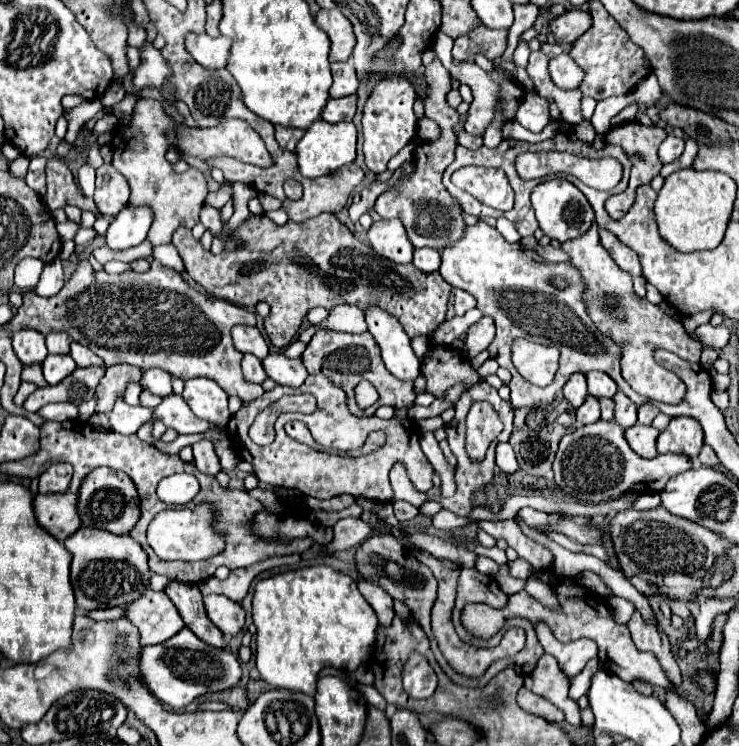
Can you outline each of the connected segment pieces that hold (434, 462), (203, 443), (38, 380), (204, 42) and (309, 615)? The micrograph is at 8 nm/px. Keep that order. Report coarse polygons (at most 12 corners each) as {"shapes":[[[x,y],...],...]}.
{"shapes":[[[424,432],[420,446],[440,475],[441,496],[456,491],[455,469],[445,460],[434,433]],[[210,440],[194,448],[194,464],[202,474],[222,470]],[[41,364],[23,365],[21,380],[48,386]],[[188,34],[186,50],[208,70],[226,66],[230,38]],[[330,566],[258,580],[256,666],[310,696],[368,662],[376,614]]]}

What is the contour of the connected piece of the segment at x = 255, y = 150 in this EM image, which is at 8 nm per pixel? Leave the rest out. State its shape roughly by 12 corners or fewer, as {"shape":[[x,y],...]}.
{"shape":[[244,120],[178,128],[182,154],[228,156],[270,166],[262,138]]}

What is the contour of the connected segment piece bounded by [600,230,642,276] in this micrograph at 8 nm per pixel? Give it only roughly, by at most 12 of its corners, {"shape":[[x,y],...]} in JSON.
{"shape":[[612,232],[600,242],[622,270],[642,276],[638,256]]}

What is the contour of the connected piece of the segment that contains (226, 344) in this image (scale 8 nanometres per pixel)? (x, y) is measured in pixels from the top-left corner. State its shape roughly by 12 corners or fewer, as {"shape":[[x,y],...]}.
{"shape":[[82,260],[56,296],[24,292],[2,332],[70,332],[78,366],[204,376],[250,402],[234,324],[190,288]]}

